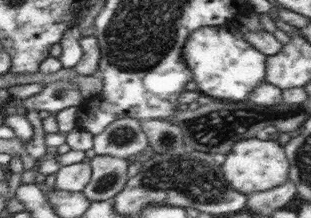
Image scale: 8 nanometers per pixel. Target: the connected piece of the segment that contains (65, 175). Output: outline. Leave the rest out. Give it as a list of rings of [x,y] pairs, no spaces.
[[[94,149],[86,152],[86,159],[70,166],[64,166],[56,174],[54,188],[67,190],[68,192],[83,192],[90,184],[93,176],[93,169],[90,160],[97,155]]]

